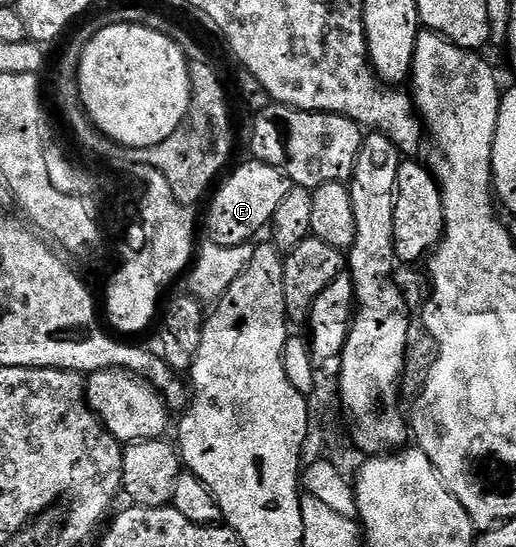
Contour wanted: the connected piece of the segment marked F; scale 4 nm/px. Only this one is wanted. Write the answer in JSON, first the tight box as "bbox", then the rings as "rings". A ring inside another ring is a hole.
{"bbox":[207,159,292,247],"rings":[[[247,159],[240,169],[230,170],[231,178],[220,184],[210,198],[211,210],[207,213],[207,233],[210,244],[221,247],[248,244],[259,232],[266,230],[275,217],[277,207],[289,195],[292,183],[282,171],[269,163]],[[220,188],[220,189],[219,189]],[[219,189],[219,190],[218,190]]]}

